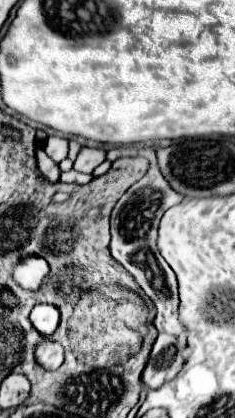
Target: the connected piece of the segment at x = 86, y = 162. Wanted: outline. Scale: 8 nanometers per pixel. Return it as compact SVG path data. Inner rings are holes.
M84 147L78 153L78 159L74 161L74 169L80 171L80 173L92 175L92 171L104 161L104 157L106 157L104 149L88 149L88 147Z

